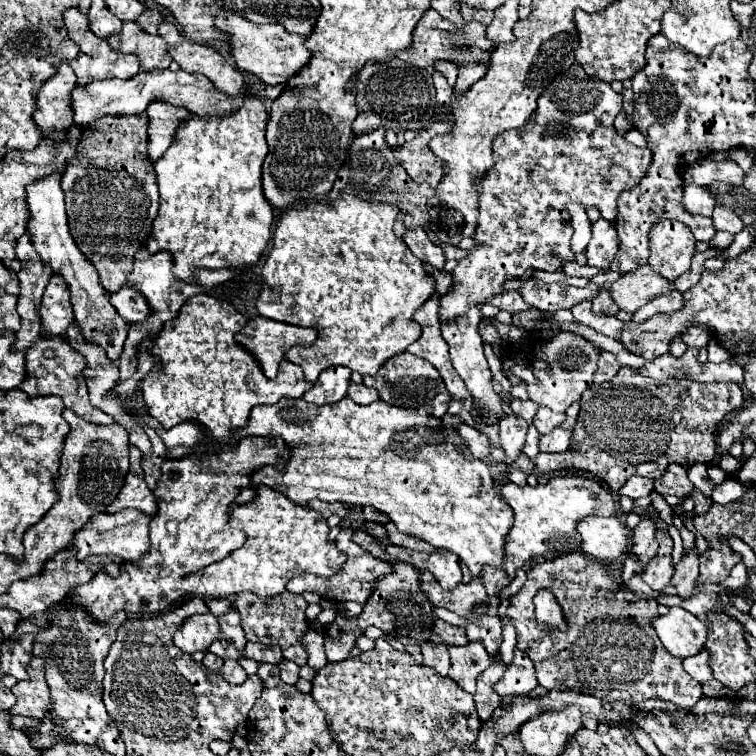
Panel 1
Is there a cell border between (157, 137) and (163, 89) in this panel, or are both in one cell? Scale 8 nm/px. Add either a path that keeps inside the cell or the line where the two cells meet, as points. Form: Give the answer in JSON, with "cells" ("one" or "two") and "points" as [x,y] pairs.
{"cells":"two","points":[[145,112],[145,110],[150,106],[150,103],[166,102],[187,109],[189,111],[189,114]]}

